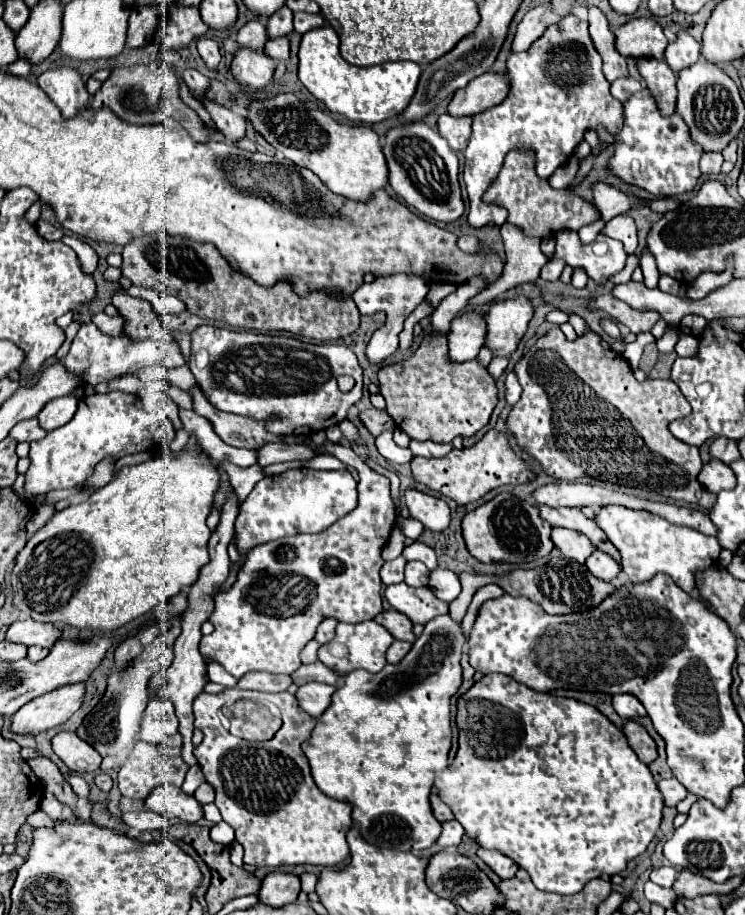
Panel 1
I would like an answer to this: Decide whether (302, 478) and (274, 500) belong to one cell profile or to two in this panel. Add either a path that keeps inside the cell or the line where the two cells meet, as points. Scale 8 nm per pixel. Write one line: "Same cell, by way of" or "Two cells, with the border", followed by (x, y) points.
Same cell, by way of (281, 482)

